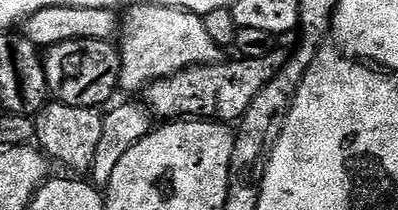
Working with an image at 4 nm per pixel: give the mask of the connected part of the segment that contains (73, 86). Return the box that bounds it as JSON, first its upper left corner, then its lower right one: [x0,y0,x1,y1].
[42,40,122,108]

